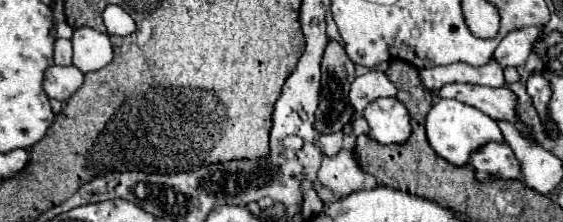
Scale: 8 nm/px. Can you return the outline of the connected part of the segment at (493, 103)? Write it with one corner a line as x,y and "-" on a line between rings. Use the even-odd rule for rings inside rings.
446,84
440,92
440,98
454,98
458,102
464,102
468,106
478,108
492,120
508,120
512,122
528,140
534,140
530,128
518,118
516,106
518,98
516,94
506,88
490,88
490,86
476,86
476,84

